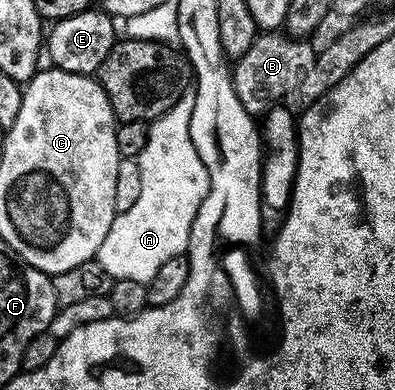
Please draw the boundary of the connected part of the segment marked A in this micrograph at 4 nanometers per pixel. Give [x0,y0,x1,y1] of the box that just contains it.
[95,93,208,284]

